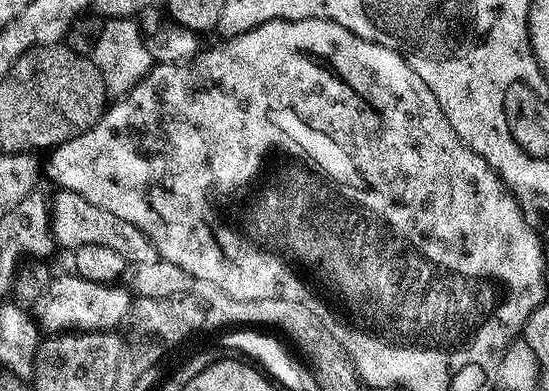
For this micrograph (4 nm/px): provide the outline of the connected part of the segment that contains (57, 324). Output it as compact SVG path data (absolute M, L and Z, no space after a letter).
M75 274L49 279L34 308L35 319L48 334L68 334L73 330L101 332L103 328L113 328L113 321L117 321L121 313L127 314L134 303L133 293L127 287L116 287L120 286L90 282Z

